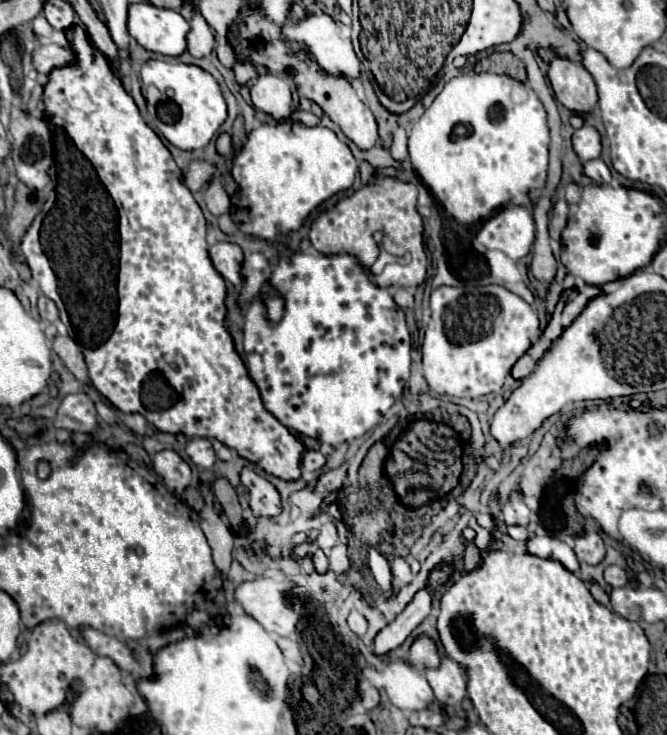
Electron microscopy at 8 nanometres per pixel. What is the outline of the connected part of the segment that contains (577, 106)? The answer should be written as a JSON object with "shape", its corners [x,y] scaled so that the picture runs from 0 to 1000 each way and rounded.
{"shape":[[[832,75],[823,86],[820,105],[841,143],[865,154],[889,151],[895,140],[895,121],[886,99],[874,88]]]}

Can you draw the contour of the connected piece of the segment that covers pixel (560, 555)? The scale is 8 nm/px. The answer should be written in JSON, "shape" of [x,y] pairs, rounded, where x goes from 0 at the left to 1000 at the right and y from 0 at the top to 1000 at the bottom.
{"shape":[[[823,728],[820,731],[796,731],[790,739],[790,747],[793,747],[793,752],[808,755],[814,761],[838,763],[856,780],[868,777],[868,761],[862,758],[862,750],[835,731],[823,731]]]}

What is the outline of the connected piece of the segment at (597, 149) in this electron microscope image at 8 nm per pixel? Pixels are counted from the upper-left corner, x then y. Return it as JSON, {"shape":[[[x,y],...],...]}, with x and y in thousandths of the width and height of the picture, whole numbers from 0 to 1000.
{"shape":[[[871,173],[859,181],[859,203],[871,219],[886,219],[901,214],[901,184],[892,173]]]}

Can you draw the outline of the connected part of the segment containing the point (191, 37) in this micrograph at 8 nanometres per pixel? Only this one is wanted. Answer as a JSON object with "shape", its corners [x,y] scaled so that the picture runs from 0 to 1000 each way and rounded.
{"shape":[[[292,10],[292,18],[285,27],[286,42],[280,48],[280,67],[289,78],[307,78],[316,72],[319,67],[319,48],[316,48],[316,39],[310,34],[310,29],[304,26],[304,20],[295,15]]]}

